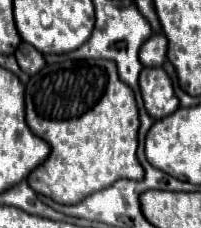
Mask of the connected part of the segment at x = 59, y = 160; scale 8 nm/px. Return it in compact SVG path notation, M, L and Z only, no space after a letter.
M65 59L47 63L25 87L27 125L51 145L47 161L27 177L37 193L57 203L75 205L119 179L143 179L143 167L135 155L139 145L137 101L131 87L119 79L113 61Z

